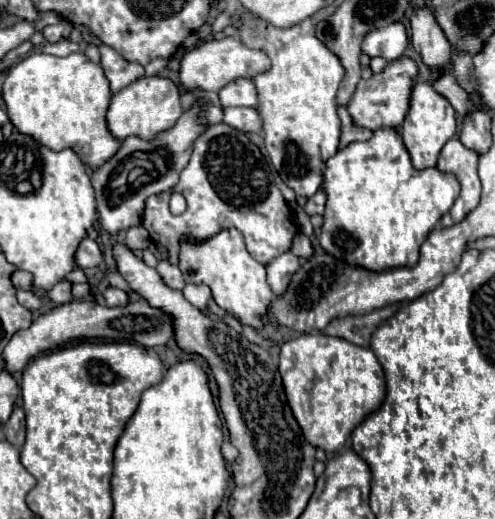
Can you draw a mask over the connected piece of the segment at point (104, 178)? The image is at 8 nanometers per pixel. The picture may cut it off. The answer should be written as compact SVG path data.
M196 98L192 108L186 110L170 130L156 134L152 140L140 140L138 136L128 136L122 142L122 148L102 168L92 172L92 188L94 188L94 194L96 194L96 206L98 206L102 228L108 234L114 234L114 232L120 232L120 230L128 230L130 226L138 226L140 218L142 218L142 210L144 210L144 200L152 194L160 194L160 192L176 186L180 172L184 170L184 166L190 160L192 144L196 142L196 138L204 132L204 128L208 128L208 124L220 124L220 122L222 122L222 106L214 106L204 98Z

